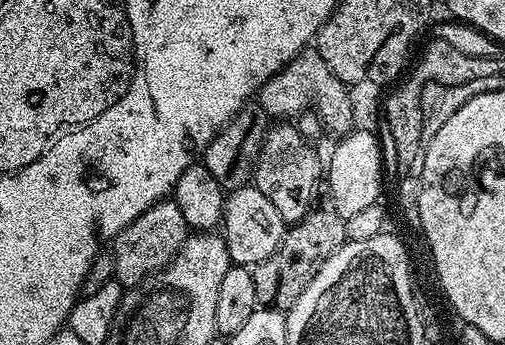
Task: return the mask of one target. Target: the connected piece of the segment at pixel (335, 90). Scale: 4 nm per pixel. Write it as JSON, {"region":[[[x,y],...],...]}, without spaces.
{"region":[[[309,46],[262,85],[258,101],[266,115],[276,116],[272,118],[296,118],[301,112],[315,110],[329,133],[347,134],[354,128],[352,96],[348,92],[351,92],[349,85],[341,82],[330,70],[330,66],[322,62],[322,54],[318,54],[316,47]]]}

